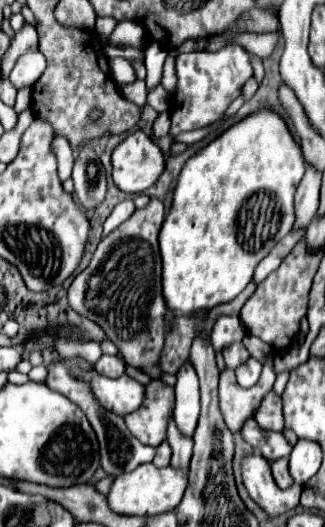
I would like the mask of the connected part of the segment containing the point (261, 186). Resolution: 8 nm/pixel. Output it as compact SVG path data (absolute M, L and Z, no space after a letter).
M262 110L262 112L256 112L252 116L248 116L246 120L234 124L232 128L228 128L222 136L218 136L214 142L210 142L204 150L200 150L196 156L192 156L178 180L176 180L176 186L174 186L174 196L172 196L172 206L170 206L170 212L166 214L166 220L162 224L162 230L160 230L160 256L162 256L162 294L164 294L164 300L166 300L166 306L168 310L176 312L176 314L184 314L184 316L190 316L194 312L202 312L202 310L210 310L214 308L216 304L222 304L222 302L228 302L232 300L234 296L238 296L250 282L252 282L252 276L254 276L254 270L258 266L258 262L268 256L268 252L272 250L270 246L274 246L278 240L282 240L288 230L292 228L294 224L294 192L300 184L304 176L304 158L300 154L300 148L296 146L296 142L292 140L284 120L274 112L274 110Z

